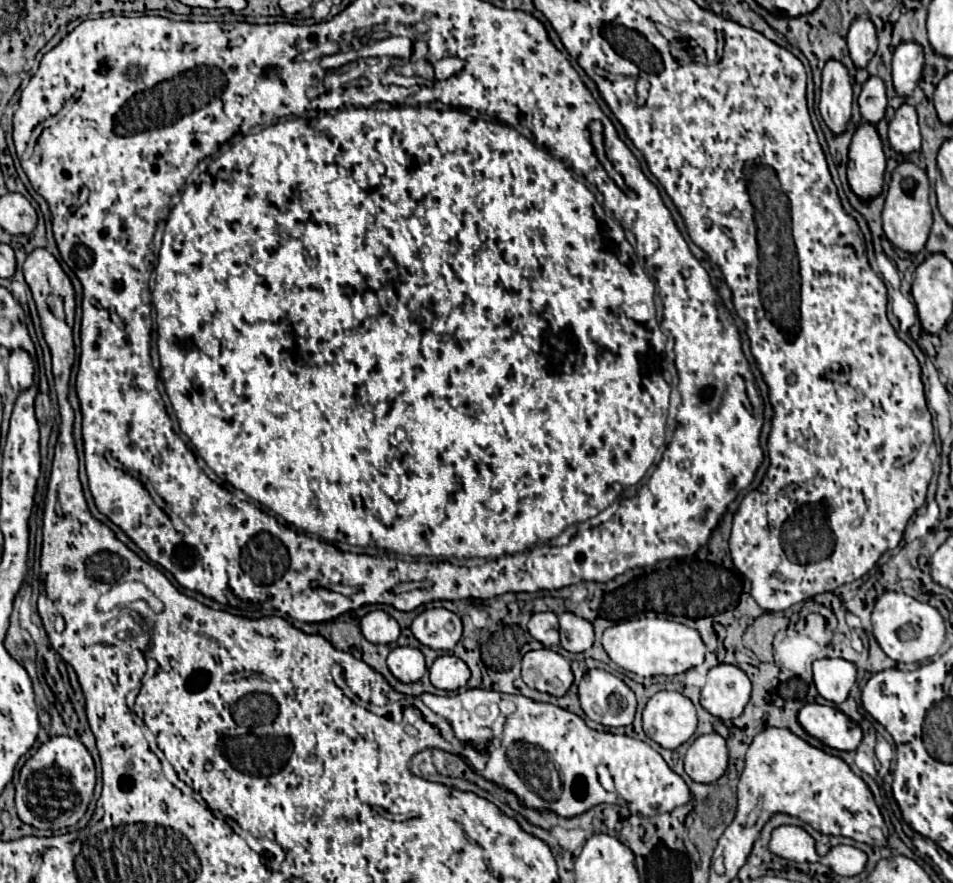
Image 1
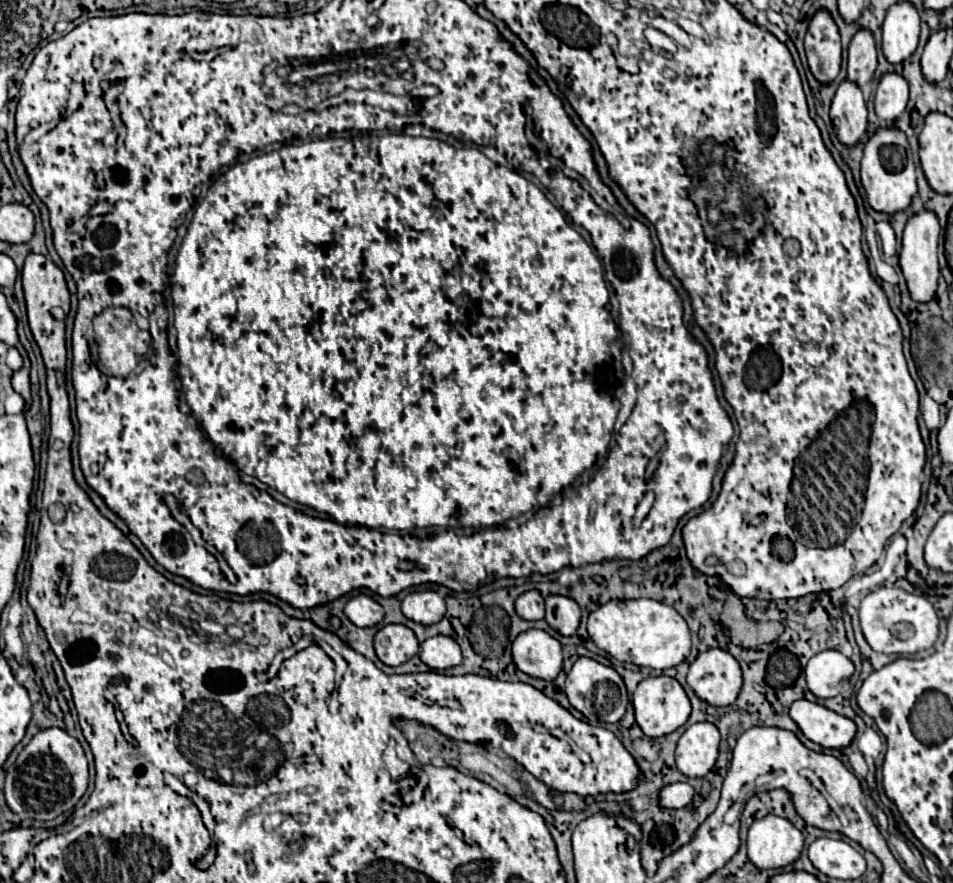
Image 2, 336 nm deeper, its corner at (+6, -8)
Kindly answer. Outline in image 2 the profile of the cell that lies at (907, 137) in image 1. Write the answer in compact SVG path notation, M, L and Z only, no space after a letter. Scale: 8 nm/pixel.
M885 73L879 79L875 95L875 113L879 119L893 123L905 111L909 101L907 81L897 73Z

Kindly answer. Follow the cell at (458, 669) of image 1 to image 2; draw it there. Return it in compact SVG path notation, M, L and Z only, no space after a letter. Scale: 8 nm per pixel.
M435 635L435 637L425 639L421 643L419 657L423 663L427 663L427 667L431 667L435 671L455 667L463 659L461 647L457 645L457 641L453 637L447 637L447 635Z

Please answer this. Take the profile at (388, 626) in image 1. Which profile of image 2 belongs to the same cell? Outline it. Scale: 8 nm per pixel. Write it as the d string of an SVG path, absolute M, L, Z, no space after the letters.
M363 593L351 597L343 611L357 627L373 627L381 623L385 615L383 607L377 601L373 601L369 595L363 595Z

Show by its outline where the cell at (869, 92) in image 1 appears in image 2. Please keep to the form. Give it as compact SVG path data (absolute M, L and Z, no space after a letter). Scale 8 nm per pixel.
M859 29L849 43L847 79L857 85L863 85L873 79L875 67L877 67L877 49L873 33L869 29Z

